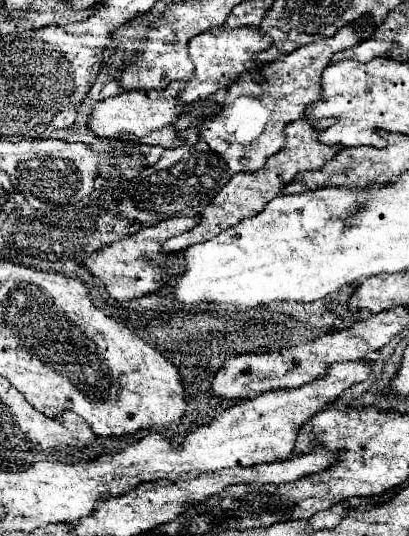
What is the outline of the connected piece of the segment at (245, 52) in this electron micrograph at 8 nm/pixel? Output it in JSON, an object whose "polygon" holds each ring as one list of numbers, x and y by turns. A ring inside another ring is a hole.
{"polygon":[[222,27,210,29,190,39,188,53,194,65,192,77,186,81,184,93,178,97,182,103,194,103,198,99,206,99,206,95,226,89,242,71,254,71,260,65,254,61,256,51,264,51,270,45,270,37,264,35,258,27,240,27,234,31,222,31]]}

